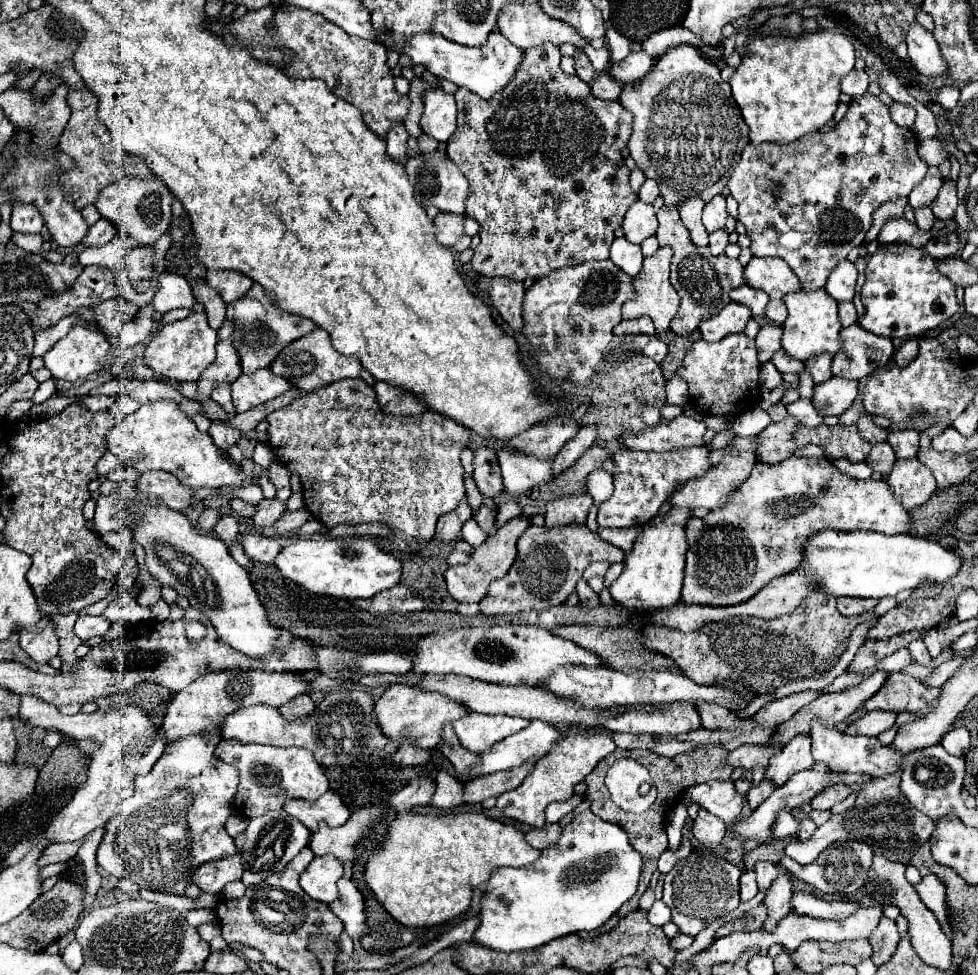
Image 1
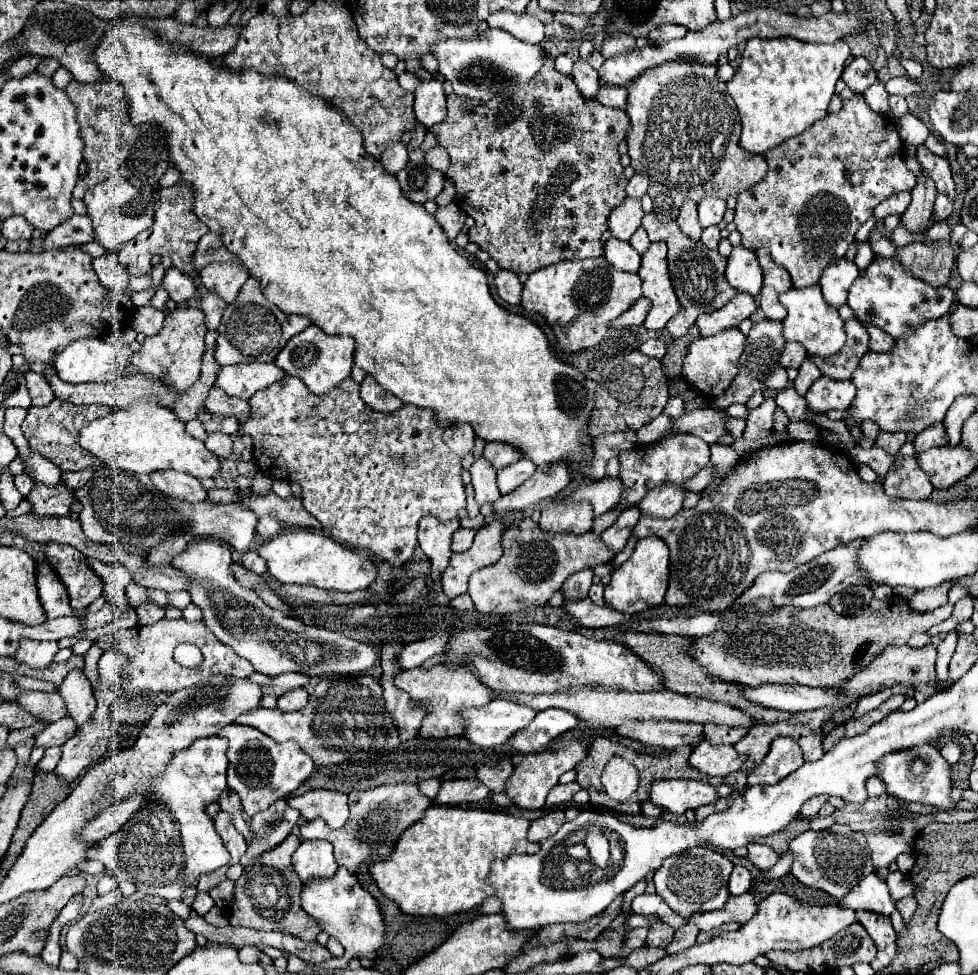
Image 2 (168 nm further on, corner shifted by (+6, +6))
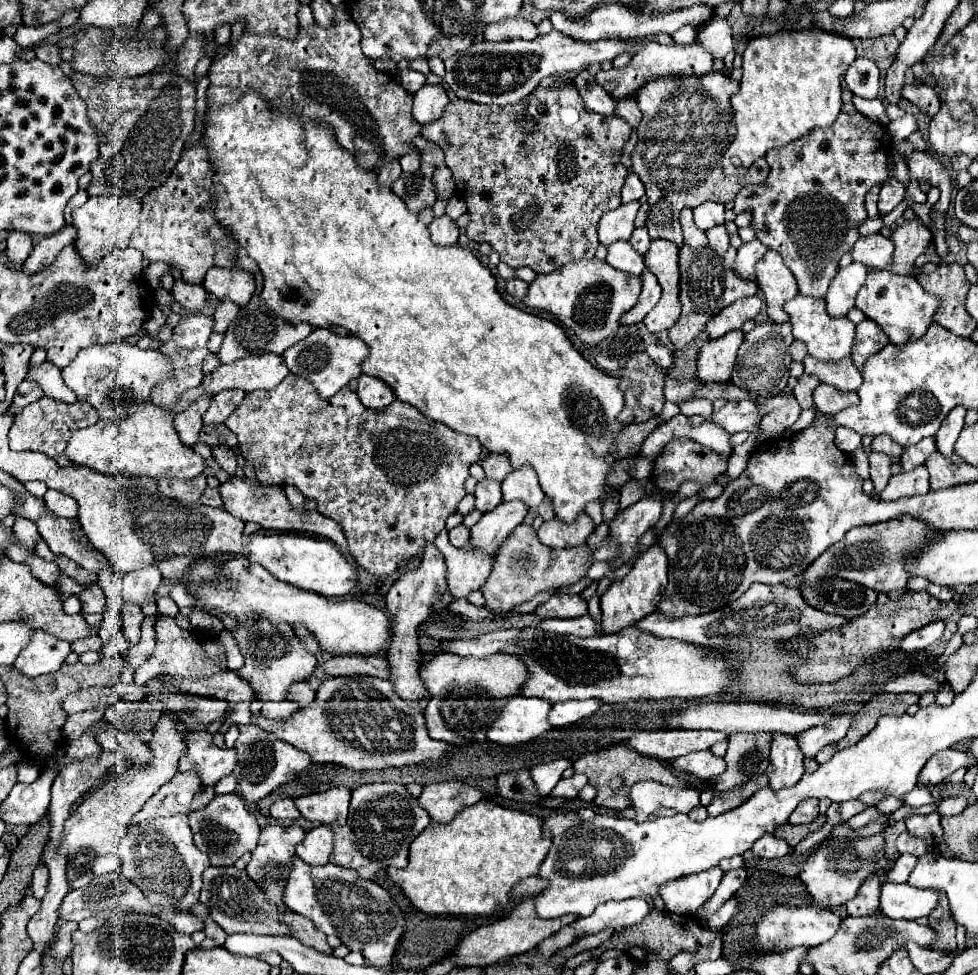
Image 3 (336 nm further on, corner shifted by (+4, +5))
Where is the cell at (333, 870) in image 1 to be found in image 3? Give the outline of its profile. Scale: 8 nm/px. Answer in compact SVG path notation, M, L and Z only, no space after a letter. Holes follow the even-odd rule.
M319 825L307 831L305 839L297 845L297 857L309 865L329 863L333 851L333 829L329 825Z

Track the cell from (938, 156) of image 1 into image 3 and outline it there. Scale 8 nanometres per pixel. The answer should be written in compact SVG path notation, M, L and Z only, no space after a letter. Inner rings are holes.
M913 151L907 157L907 167L909 167L909 175L913 179L925 181L931 187L939 187L941 197L933 205L933 211L935 213L945 213L947 207L949 207L949 201L951 201L951 187L953 187L949 171L937 161L935 155L925 153L925 151Z

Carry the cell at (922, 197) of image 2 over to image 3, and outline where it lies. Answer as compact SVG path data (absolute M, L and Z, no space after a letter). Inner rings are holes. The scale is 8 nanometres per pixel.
M905 221L903 227L897 227L891 235L891 241L895 243L891 271L897 275L909 275L913 261L925 251L931 239L933 235L923 221Z

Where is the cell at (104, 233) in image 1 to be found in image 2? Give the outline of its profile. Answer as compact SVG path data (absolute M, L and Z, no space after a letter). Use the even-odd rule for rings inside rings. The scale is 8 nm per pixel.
M73 216L65 224L59 224L59 228L51 230L43 242L43 250L53 250L61 246L81 246L95 240L93 224L89 216Z

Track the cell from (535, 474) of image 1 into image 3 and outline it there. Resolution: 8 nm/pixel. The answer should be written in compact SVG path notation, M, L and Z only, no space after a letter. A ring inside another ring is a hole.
M515 469L511 471L505 481L501 483L501 491L503 491L503 501L523 501L527 505L529 511L535 511L537 505L545 499L537 475L533 473L533 469Z

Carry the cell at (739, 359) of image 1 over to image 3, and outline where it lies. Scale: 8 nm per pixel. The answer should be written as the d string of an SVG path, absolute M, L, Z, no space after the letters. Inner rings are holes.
M729 331L721 339L711 339L697 357L697 377L701 383L727 383L735 365L743 331Z

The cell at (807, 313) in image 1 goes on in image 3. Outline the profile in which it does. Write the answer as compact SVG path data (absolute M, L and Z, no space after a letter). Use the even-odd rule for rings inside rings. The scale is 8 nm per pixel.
M797 295L785 303L785 311L791 317L793 337L807 345L807 351L811 357L815 357L819 361L839 361L839 359L851 355L851 347L853 347L853 339L855 339L855 325L847 317L841 317L841 319L831 317L825 311L823 299Z

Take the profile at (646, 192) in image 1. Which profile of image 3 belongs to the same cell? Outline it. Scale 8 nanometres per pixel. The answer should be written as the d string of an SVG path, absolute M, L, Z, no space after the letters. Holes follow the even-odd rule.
M629 173L627 179L625 179L625 185L621 189L621 201L623 203L631 203L631 201L637 201L643 195L645 195L643 183L639 181L639 177L635 173Z

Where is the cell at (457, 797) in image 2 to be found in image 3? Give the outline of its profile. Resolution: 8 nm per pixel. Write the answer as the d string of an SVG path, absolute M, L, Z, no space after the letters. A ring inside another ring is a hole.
M443 781L443 783L423 785L423 793L419 795L417 801L433 821L449 823L463 807L475 805L481 799L483 793L467 783Z

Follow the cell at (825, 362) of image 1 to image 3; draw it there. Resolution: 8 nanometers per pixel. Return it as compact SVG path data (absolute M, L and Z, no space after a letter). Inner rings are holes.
M803 375L803 377L799 377L799 383L797 383L797 387L793 389L793 395L795 395L797 403L799 403L803 409L815 407L811 395L813 395L813 391L815 391L817 385L819 385L819 381L817 381L817 377L813 377L813 375Z

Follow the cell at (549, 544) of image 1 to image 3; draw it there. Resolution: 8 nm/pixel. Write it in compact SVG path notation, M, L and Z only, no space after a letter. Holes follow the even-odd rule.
M517 525L517 529L513 529L513 533L505 539L505 545L497 549L491 575L481 587L485 607L493 613L507 613L515 605L529 601L541 591L551 591L577 583L591 567L591 553L593 551L587 545L571 549L549 549L537 539L537 533L531 525Z

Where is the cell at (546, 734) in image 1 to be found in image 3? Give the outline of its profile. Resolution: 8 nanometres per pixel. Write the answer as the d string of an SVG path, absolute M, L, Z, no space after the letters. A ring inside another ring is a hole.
M583 699L583 701L559 701L553 703L549 721L555 727L567 727L571 723L577 723L583 717L593 715L603 703L599 699Z

